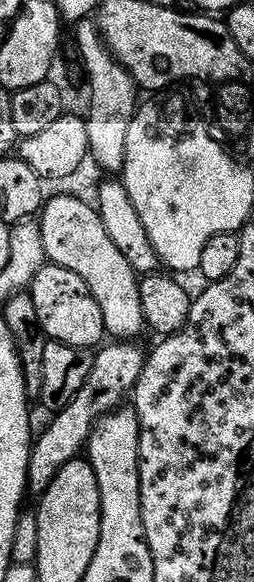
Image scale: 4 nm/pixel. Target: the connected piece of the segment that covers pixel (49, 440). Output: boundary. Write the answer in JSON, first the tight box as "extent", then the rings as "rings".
{"extent":[26,341,144,497],"rings":[[[107,341],[94,352],[95,360],[89,369],[89,377],[85,377],[85,385],[77,389],[73,401],[60,411],[50,416],[51,424],[43,432],[34,436],[31,445],[31,456],[27,466],[26,490],[38,497],[53,481],[57,469],[76,458],[84,450],[91,427],[102,415],[108,415],[124,402],[123,399],[132,394],[135,382],[143,368],[144,348],[138,347],[135,341]]]}

